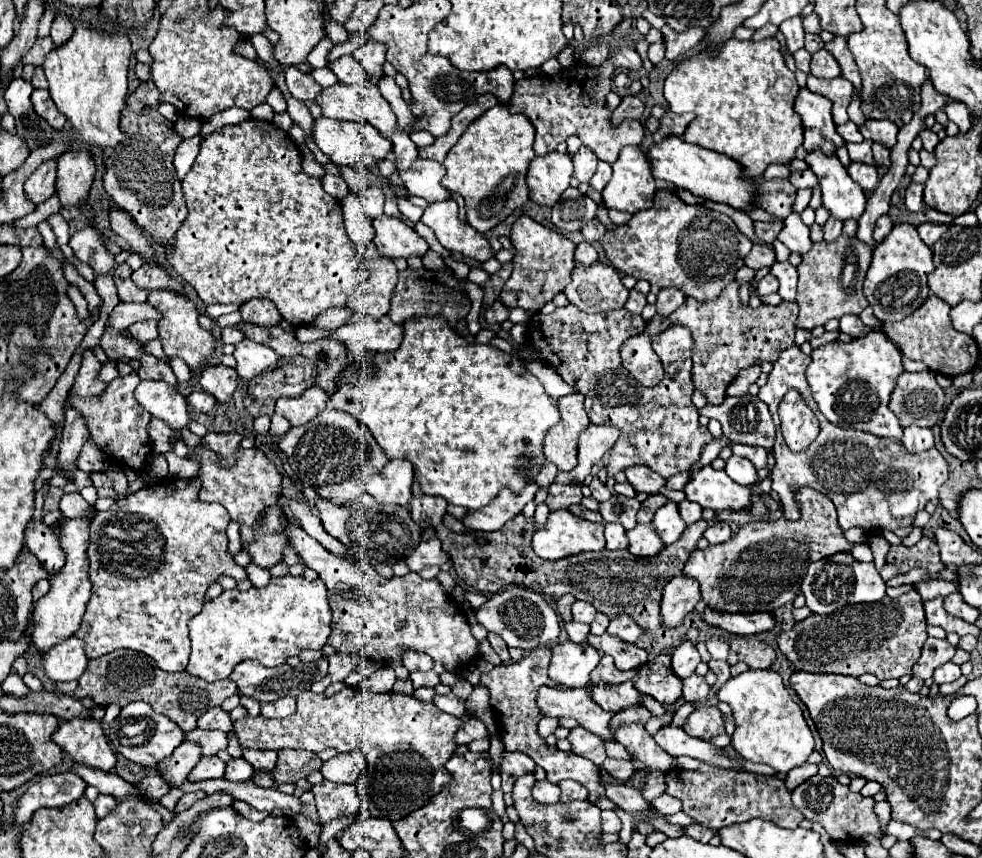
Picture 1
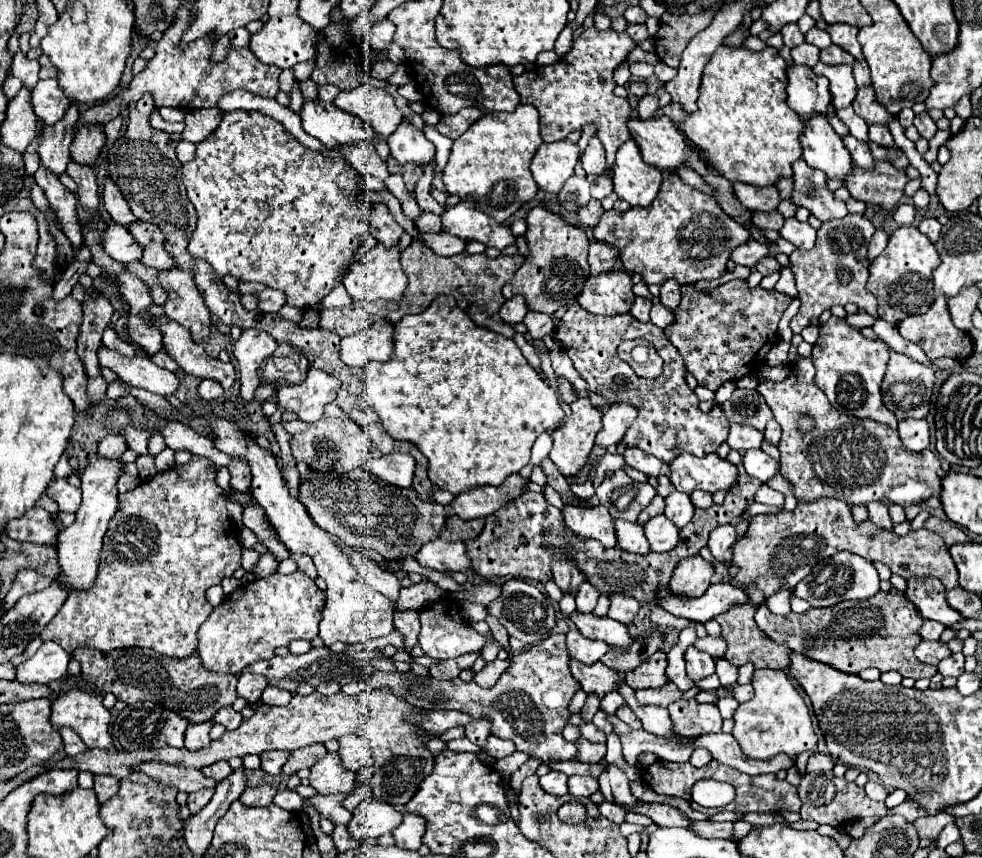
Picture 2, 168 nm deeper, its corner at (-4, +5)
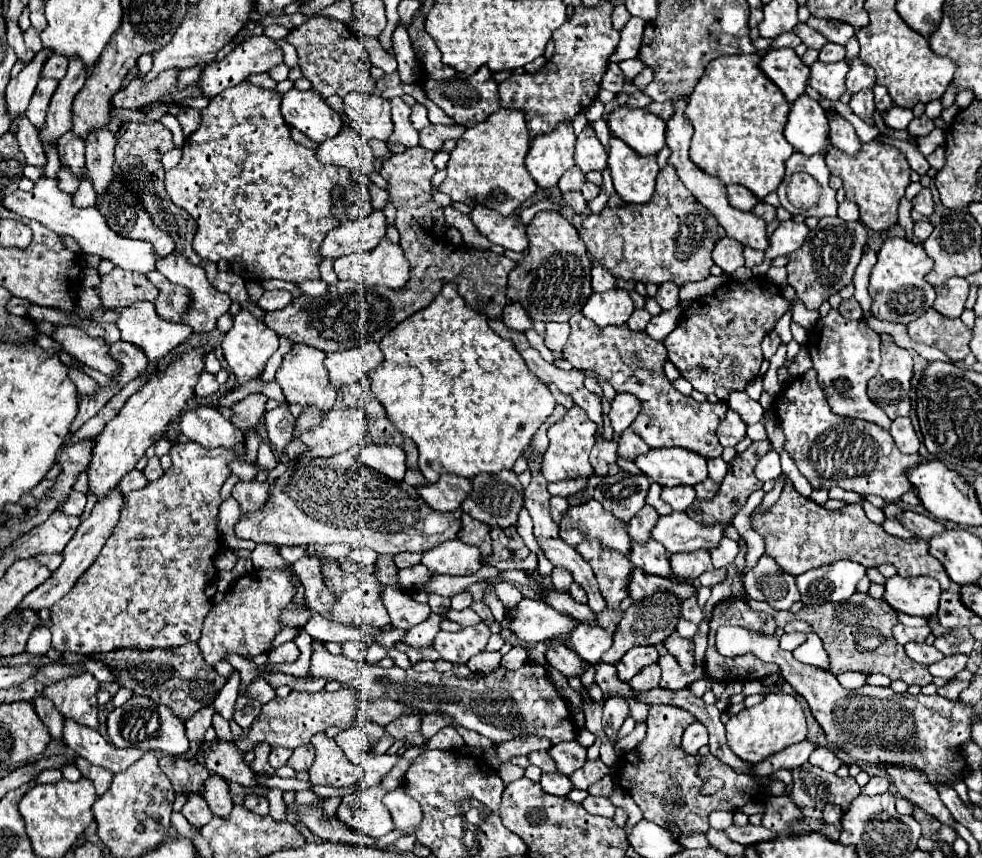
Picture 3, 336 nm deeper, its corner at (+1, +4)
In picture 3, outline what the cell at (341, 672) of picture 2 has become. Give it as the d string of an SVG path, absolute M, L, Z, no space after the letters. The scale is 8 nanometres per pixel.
M318 639L312 641L310 677L324 677L328 681L338 681L342 685L354 687L358 693L386 695L404 705L412 705L422 713L444 713L458 725L478 731L480 735L492 739L494 743L504 743L514 737L546 737L552 745L560 741L576 739L578 729L570 715L568 701L560 695L558 687L550 677L550 665L540 665L528 659L518 671L508 671L498 667L496 671L482 675L472 673L468 679L458 679L452 671L448 673L416 673L414 669L390 667L382 669L378 665L358 663L344 655L332 655L326 645Z

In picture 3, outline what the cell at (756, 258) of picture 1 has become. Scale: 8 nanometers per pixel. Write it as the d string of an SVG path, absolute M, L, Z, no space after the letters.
M730 237L718 241L712 255L714 255L714 263L720 265L724 273L734 273L736 269L744 267L744 245Z

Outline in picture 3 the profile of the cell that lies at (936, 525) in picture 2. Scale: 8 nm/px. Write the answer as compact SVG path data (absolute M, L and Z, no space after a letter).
M904 511L898 521L910 529L916 537L922 537L922 539L930 539L938 533L944 533L946 527L938 521L938 519L932 519L932 517L926 517L926 515L920 515L920 513L914 513L914 511Z

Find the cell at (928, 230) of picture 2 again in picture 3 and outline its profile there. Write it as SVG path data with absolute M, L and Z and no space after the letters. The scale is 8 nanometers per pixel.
M916 221L914 223L914 237L916 237L916 241L926 241L928 237L930 237L930 233L932 233L932 223L928 223L928 221Z

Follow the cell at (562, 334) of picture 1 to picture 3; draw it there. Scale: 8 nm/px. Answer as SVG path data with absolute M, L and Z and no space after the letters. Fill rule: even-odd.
M576 313L568 323L570 337L562 349L564 359L574 367L588 367L594 375L606 379L614 391L626 391L640 399L642 411L630 429L640 435L648 447L684 447L700 453L706 459L722 455L716 427L726 415L728 405L724 401L698 403L692 397L676 391L664 375L664 363L668 357L662 341L652 339L646 331L632 331L626 323L602 329L582 313ZM636 357L640 357L640 361L634 361Z

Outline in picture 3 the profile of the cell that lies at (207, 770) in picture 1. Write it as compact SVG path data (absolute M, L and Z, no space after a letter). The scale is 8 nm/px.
M210 773L210 777L204 783L202 797L210 805L212 813L218 817L228 817L228 813L234 805L230 799L230 793L228 793L228 781L224 777L220 777L218 773Z

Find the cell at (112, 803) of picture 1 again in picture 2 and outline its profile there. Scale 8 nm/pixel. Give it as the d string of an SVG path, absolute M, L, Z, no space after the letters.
M95 776L93 790L97 792L97 798L103 804L119 792L119 780L113 778L113 776Z

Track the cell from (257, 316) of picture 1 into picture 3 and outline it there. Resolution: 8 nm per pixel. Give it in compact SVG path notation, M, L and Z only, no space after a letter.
M264 291L264 295L258 299L258 305L266 311L278 311L290 305L292 295L288 291Z

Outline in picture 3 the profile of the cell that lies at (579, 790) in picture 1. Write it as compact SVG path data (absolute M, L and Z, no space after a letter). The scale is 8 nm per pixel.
M600 759L598 761L586 761L586 765L582 769L578 769L576 773L570 775L570 781L572 781L574 789L588 789L598 779L602 779L606 773L610 773L610 767L606 767Z

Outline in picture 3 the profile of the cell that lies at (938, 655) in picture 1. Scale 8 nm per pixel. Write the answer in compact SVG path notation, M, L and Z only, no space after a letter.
M908 643L904 649L912 661L922 663L922 665L930 665L934 661L944 659L944 655L934 645L926 645L926 643Z

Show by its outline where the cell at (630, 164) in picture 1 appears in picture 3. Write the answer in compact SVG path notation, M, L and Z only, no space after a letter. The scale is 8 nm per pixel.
M612 137L608 167L616 193L626 203L646 203L652 199L660 171L656 157L638 157L624 141Z

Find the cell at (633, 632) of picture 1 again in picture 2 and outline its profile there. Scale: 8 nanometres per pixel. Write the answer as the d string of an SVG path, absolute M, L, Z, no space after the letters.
M609 596L611 600L611 606L609 606L609 618L617 620L617 622L623 622L623 624L631 624L635 614L639 612L639 602L637 600L631 600L631 596Z

